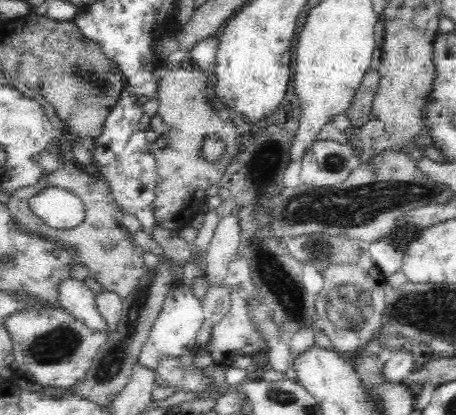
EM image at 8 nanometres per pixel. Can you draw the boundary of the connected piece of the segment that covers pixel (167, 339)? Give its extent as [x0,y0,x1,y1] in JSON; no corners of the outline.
[137,282,204,371]

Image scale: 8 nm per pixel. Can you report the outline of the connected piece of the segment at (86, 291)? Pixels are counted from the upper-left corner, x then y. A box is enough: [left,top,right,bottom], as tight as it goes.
[59,279,109,335]

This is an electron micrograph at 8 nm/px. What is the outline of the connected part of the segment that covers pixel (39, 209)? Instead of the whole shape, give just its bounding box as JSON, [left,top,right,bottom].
[29,187,84,229]

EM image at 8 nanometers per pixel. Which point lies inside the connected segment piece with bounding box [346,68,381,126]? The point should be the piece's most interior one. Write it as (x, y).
(359, 111)

